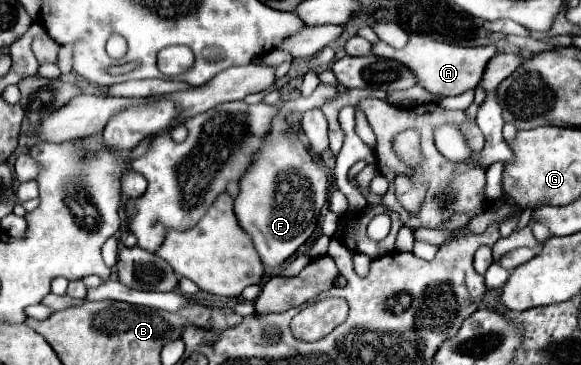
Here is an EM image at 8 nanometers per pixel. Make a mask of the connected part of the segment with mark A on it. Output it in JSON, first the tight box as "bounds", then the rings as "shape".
{"bounds":[372,35,498,97],"shape":[[[412,35],[404,49],[394,49],[394,47],[378,41],[372,45],[372,53],[378,57],[402,61],[404,65],[414,69],[414,75],[418,77],[422,87],[426,87],[432,93],[448,97],[448,95],[460,95],[468,89],[474,89],[482,81],[482,73],[486,71],[490,57],[494,57],[498,53],[498,47],[496,45],[456,47],[456,45],[434,41],[430,37],[424,37],[424,35]]]}

